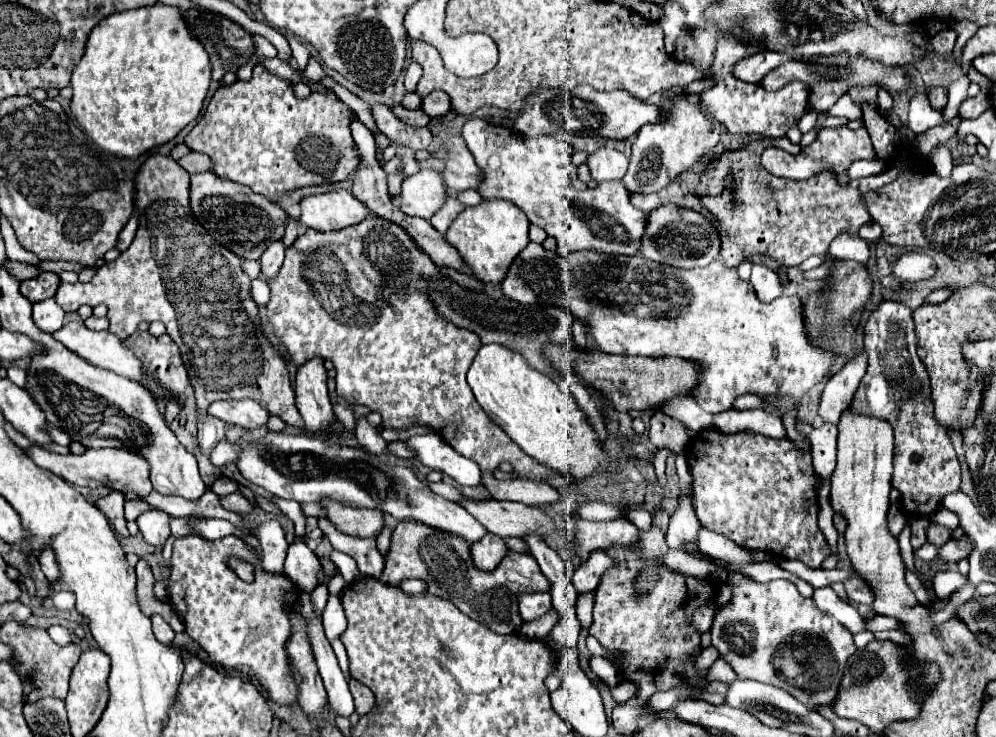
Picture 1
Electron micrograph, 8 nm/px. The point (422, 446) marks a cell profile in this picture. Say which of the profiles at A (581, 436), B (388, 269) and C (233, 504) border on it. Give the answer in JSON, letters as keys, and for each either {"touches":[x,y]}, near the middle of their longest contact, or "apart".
{"A":"apart","B":{"touches":[457,452]},"C":"apart"}

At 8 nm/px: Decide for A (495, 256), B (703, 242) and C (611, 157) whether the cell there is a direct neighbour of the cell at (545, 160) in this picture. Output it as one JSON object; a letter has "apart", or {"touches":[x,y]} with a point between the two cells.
{"A":{"touches":[511,202]},"B":{"touches":[642,234]},"C":{"touches":[607,180]}}

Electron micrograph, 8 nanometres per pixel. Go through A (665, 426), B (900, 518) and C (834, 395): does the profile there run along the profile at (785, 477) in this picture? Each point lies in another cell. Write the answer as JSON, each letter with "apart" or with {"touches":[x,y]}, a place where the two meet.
{"A":{"touches":[687,446]},"B":"apart","C":"apart"}

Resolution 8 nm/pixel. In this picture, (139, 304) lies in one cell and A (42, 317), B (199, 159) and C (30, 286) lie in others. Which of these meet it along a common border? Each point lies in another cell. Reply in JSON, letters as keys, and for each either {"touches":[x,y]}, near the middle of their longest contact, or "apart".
{"A":{"touches":[59,304]},"B":{"touches":[183,167]},"C":{"touches":[56,290]}}

